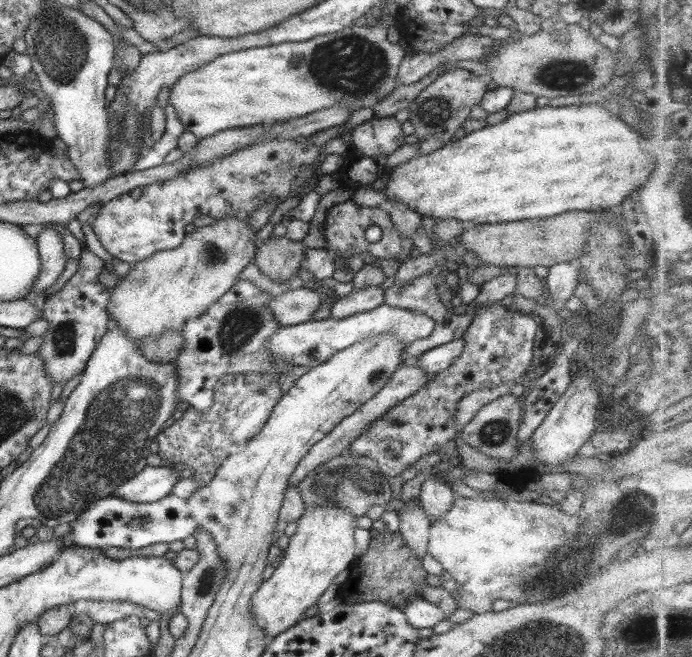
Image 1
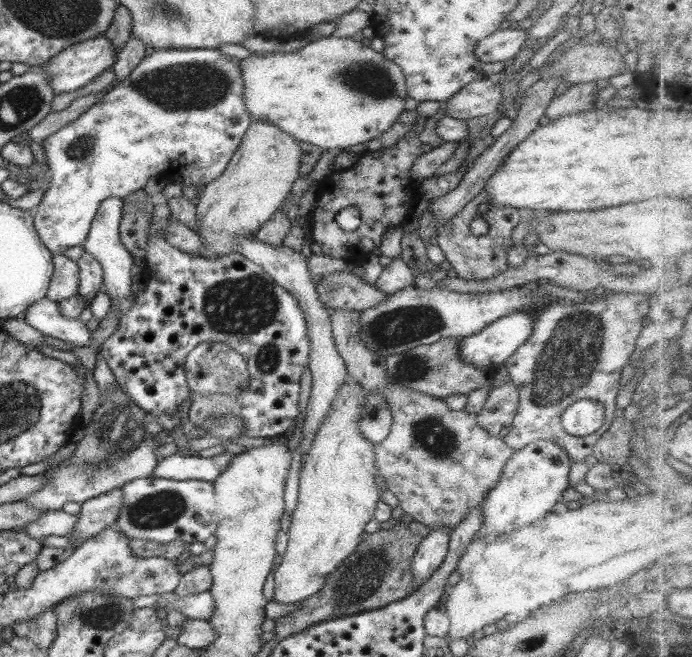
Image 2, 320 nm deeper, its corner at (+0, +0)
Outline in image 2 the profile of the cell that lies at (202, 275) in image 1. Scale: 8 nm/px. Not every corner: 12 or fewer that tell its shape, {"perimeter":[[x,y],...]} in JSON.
{"perimeter":[[251,121],[197,195],[204,240],[233,253],[299,177],[300,141]]}

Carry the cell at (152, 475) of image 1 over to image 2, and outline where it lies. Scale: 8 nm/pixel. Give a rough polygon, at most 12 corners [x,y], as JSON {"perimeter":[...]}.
{"perimeter":[[177,453],[154,463],[151,476],[213,482],[232,454],[207,458]]}

